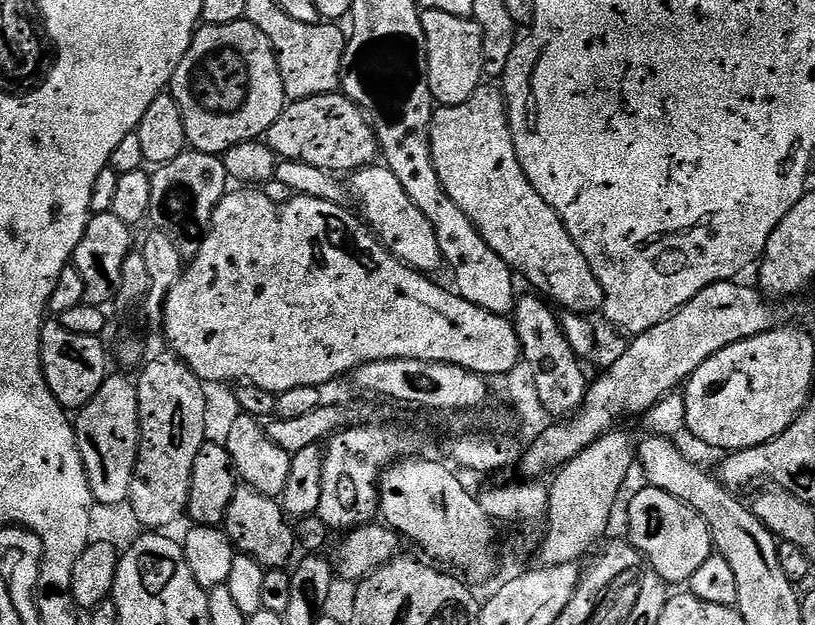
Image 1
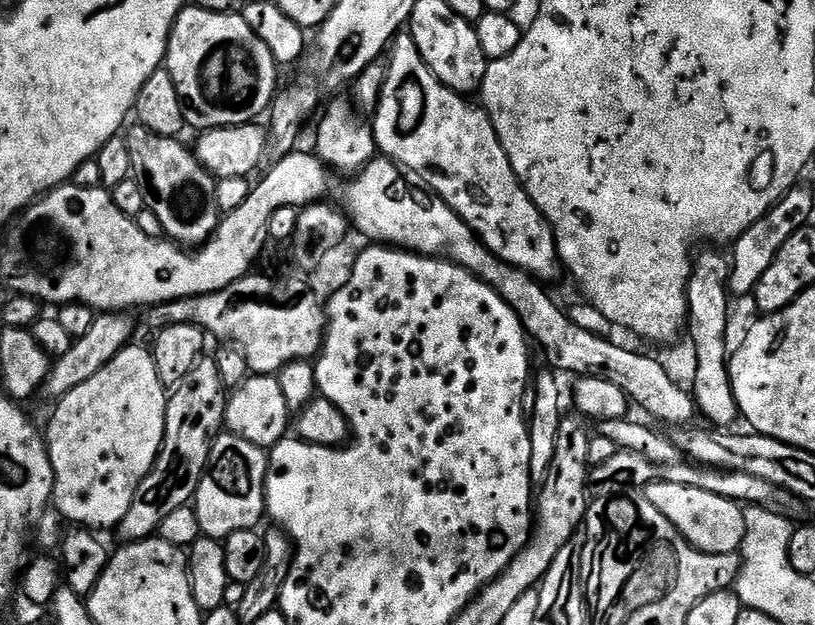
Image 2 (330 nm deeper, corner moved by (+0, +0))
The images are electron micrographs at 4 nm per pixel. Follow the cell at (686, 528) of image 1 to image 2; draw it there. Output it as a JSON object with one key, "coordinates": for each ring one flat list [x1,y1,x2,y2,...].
{"coordinates":[[662,478,654,484,646,485,642,496,676,527,684,543,691,544,697,552,714,556,739,553,740,543,746,534,746,512,735,500,727,500,694,486,666,482]]}

